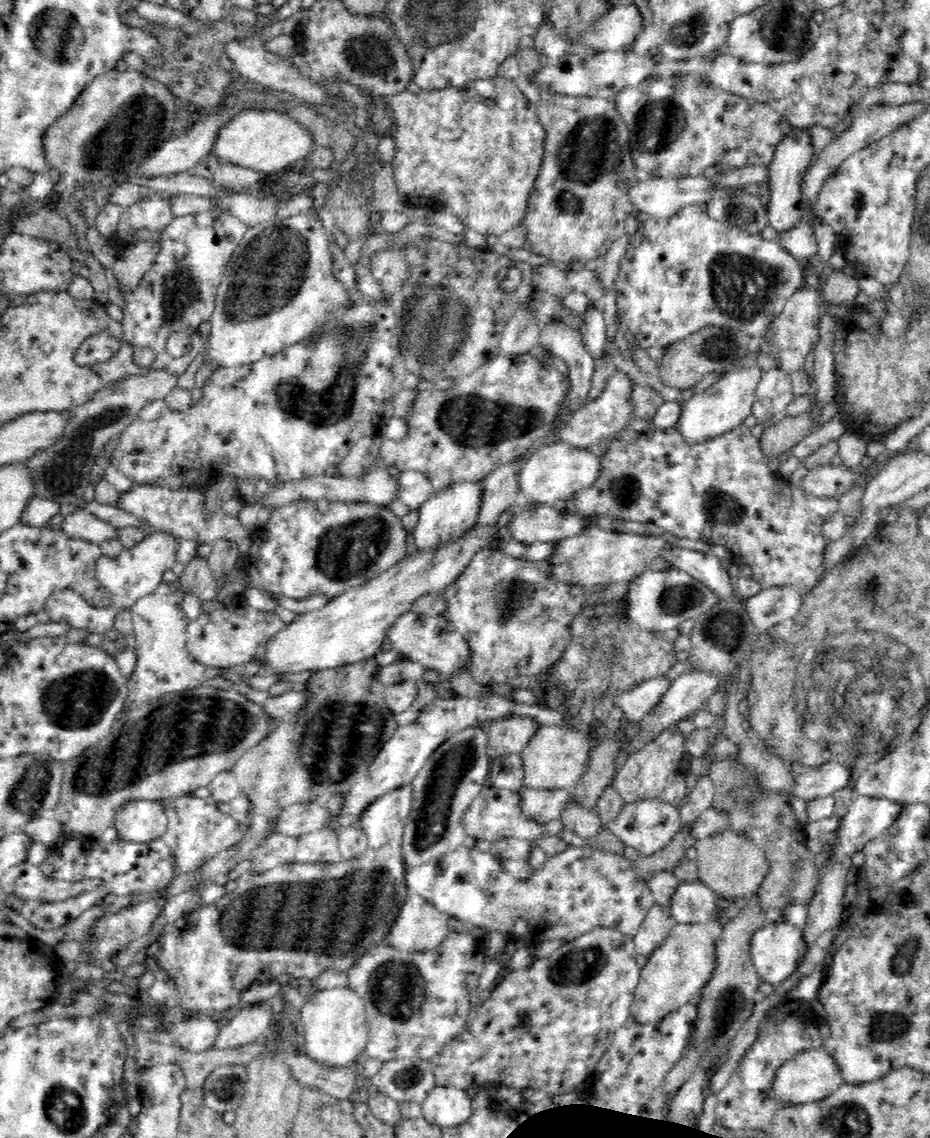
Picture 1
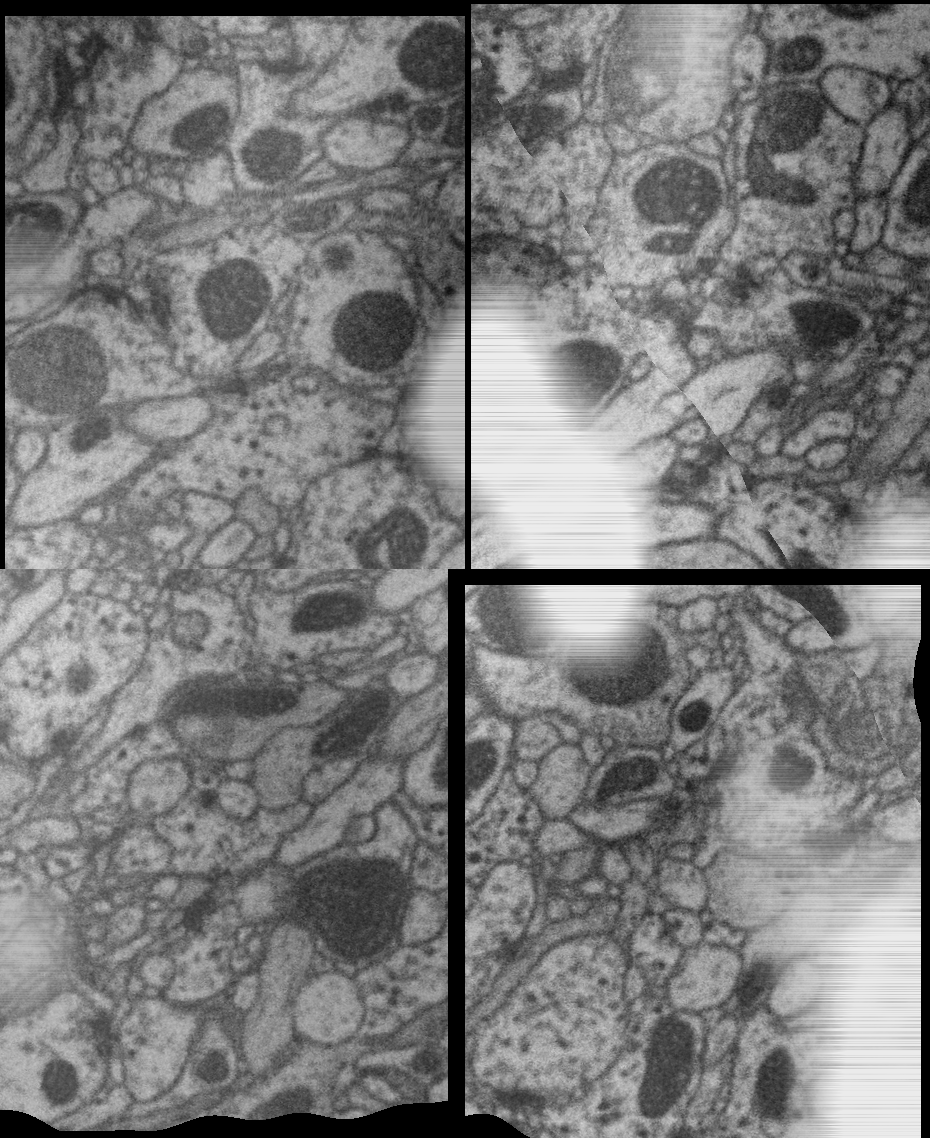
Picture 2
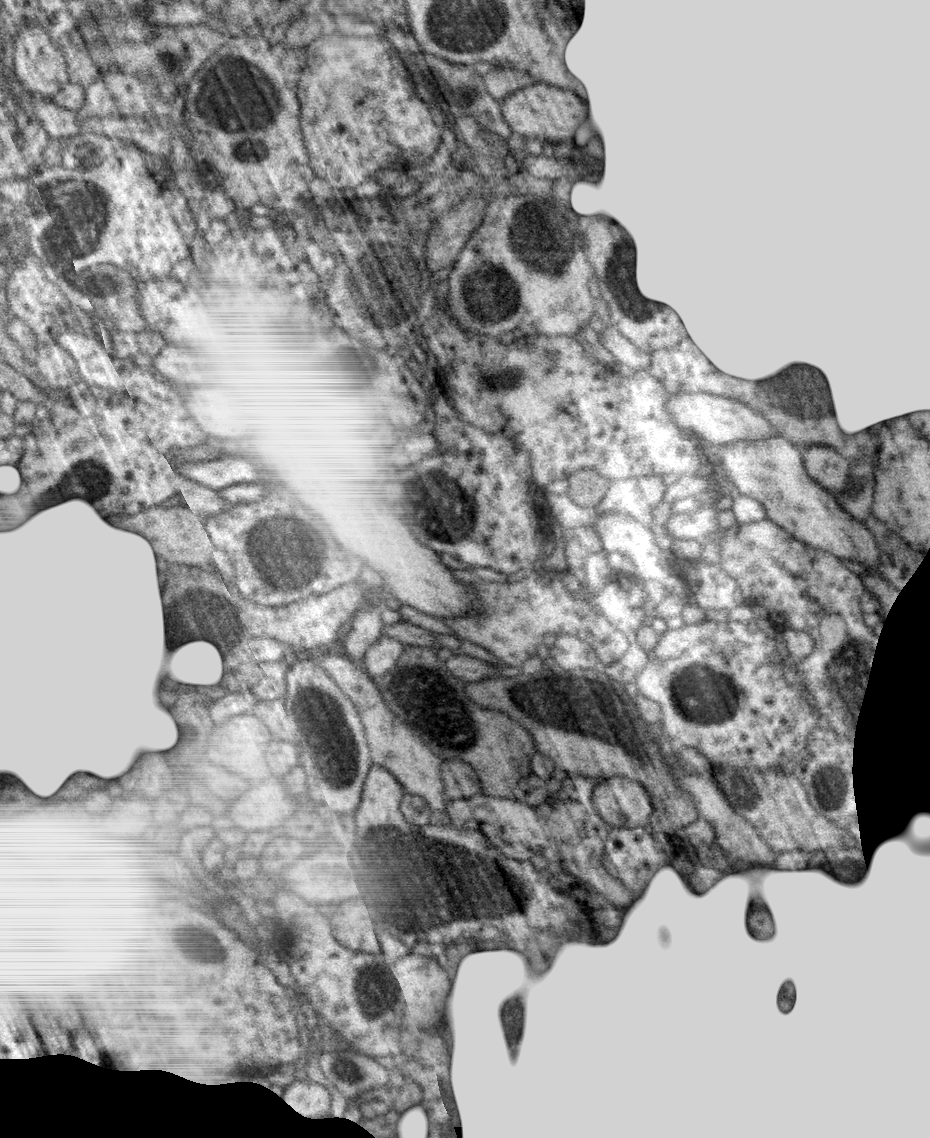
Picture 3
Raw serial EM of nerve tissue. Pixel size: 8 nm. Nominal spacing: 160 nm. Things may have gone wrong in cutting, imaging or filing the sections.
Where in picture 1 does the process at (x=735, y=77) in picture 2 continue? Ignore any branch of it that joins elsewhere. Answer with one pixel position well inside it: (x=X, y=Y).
(x=617, y=30)

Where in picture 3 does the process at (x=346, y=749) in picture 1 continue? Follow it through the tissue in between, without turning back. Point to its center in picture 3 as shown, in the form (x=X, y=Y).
(x=434, y=704)

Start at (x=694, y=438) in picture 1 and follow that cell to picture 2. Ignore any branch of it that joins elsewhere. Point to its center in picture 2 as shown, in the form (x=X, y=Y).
(x=838, y=423)

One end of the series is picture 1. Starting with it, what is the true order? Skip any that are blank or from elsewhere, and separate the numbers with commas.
1, 3, 2

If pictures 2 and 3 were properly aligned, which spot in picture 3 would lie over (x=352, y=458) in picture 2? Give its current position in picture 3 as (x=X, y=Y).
(x=488, y=425)

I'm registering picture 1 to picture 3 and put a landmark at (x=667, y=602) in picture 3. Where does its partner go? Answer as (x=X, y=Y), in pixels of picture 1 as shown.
(x=125, y=616)

